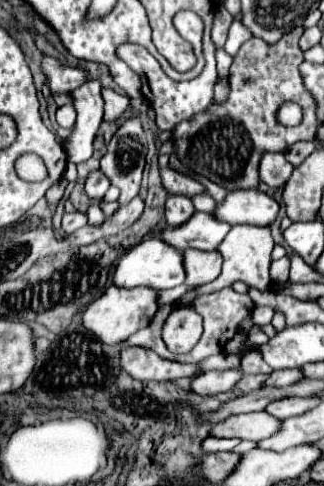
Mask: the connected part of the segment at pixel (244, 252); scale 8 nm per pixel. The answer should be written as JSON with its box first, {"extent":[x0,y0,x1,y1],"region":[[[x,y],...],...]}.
{"extent":[219,225,273,291],"region":[[[235,225],[219,245],[219,251],[223,259],[231,263],[233,273],[239,273],[239,279],[257,287],[259,291],[271,291],[273,281],[269,277],[269,243],[273,243],[269,227]]]}

